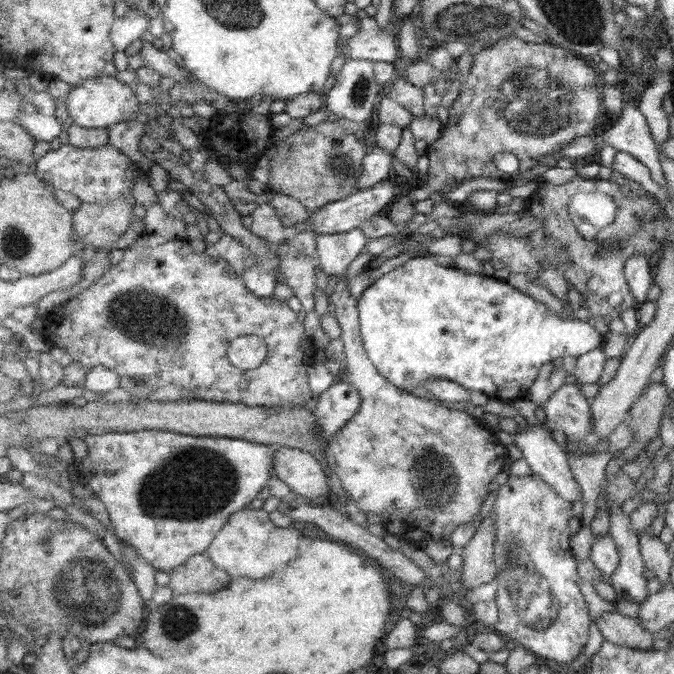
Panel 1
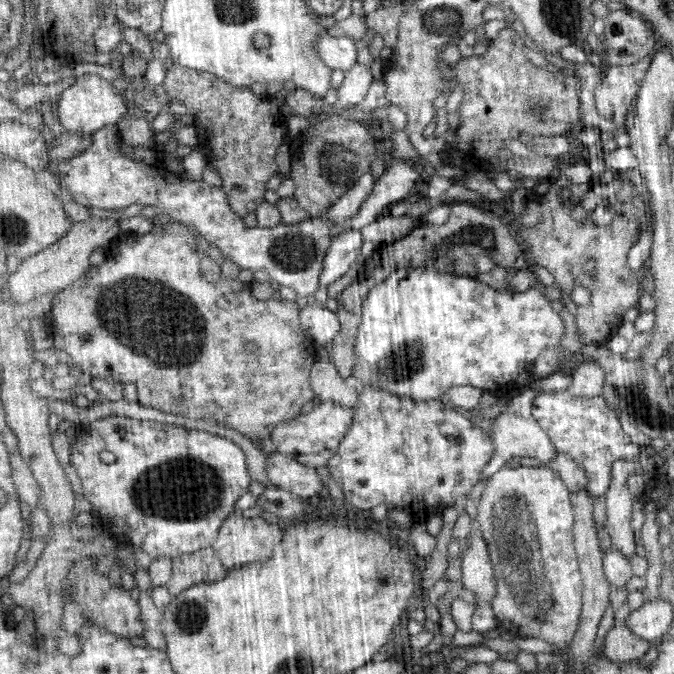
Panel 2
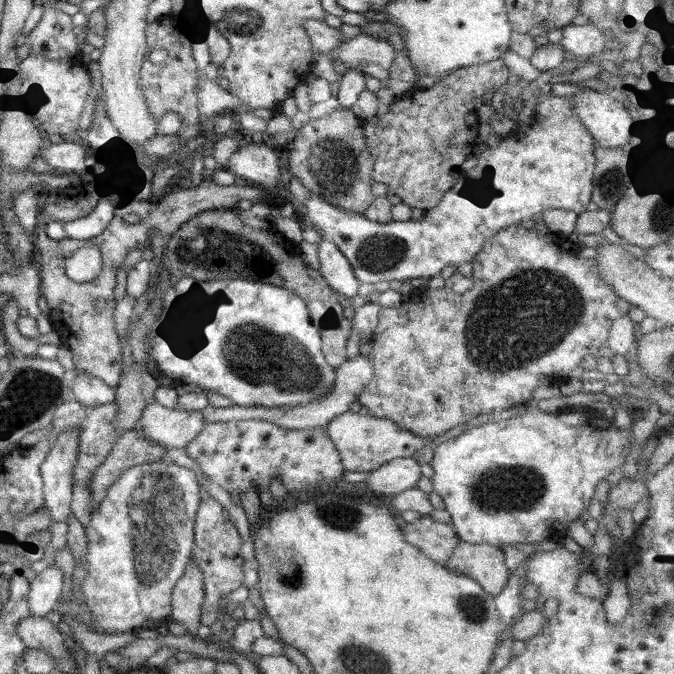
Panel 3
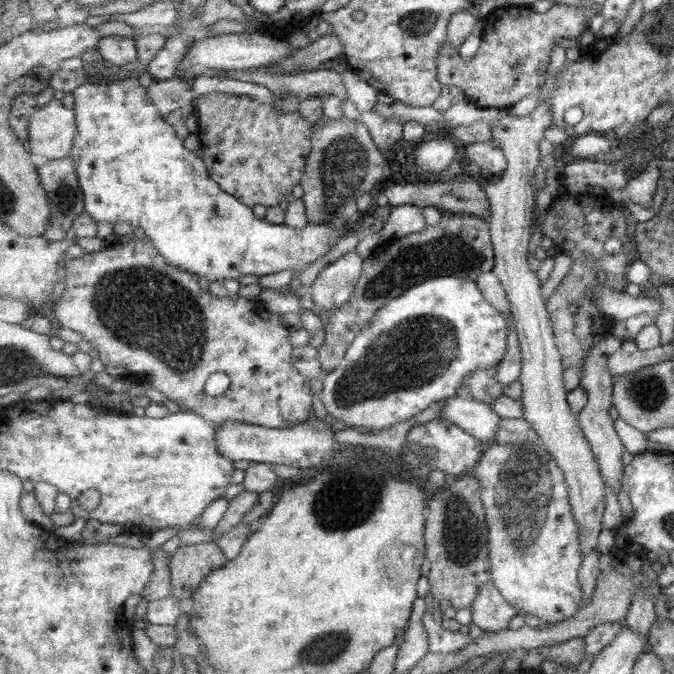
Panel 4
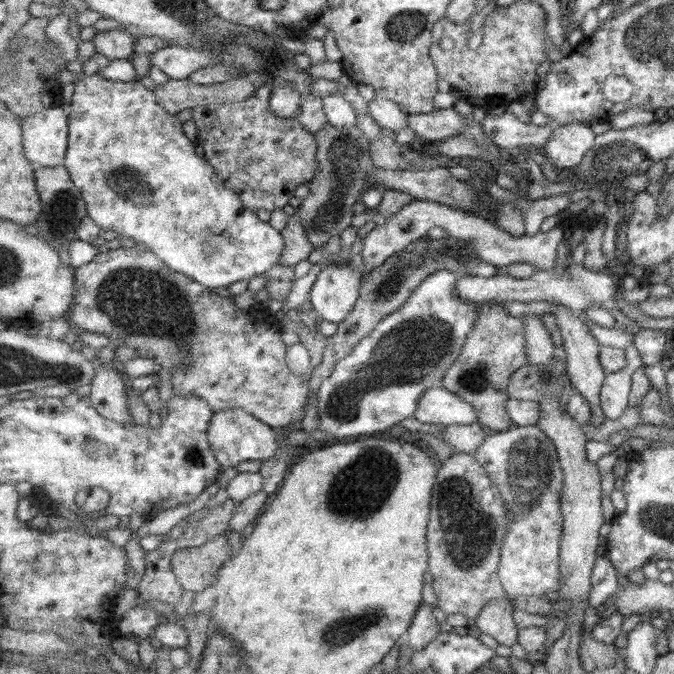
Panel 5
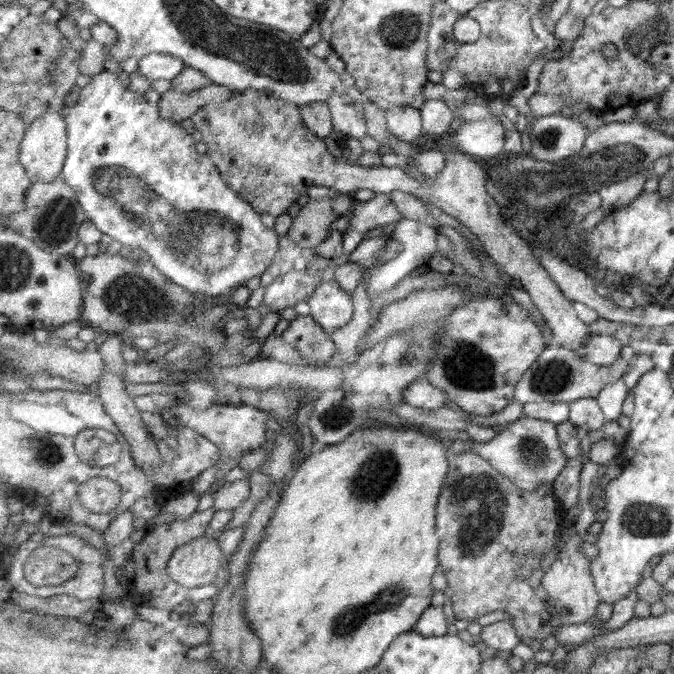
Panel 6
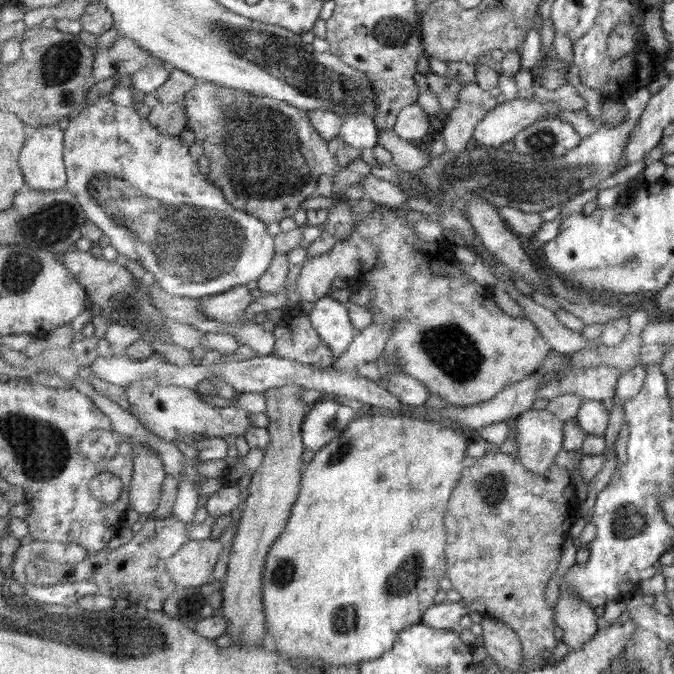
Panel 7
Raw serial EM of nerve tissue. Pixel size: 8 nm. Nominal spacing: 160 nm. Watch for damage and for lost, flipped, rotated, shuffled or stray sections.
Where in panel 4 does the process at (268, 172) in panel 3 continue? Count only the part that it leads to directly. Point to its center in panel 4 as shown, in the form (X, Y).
(434, 156)

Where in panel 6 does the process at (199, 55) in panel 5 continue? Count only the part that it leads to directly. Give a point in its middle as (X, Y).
(157, 66)

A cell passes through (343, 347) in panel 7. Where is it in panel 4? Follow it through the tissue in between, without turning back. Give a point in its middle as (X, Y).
(335, 288)

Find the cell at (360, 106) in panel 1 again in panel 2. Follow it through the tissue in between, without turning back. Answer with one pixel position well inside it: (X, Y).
(353, 92)

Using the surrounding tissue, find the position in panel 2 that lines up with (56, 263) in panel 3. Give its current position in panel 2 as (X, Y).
(617, 263)

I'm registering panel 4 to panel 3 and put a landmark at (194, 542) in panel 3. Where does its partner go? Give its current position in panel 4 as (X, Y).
(479, 542)

